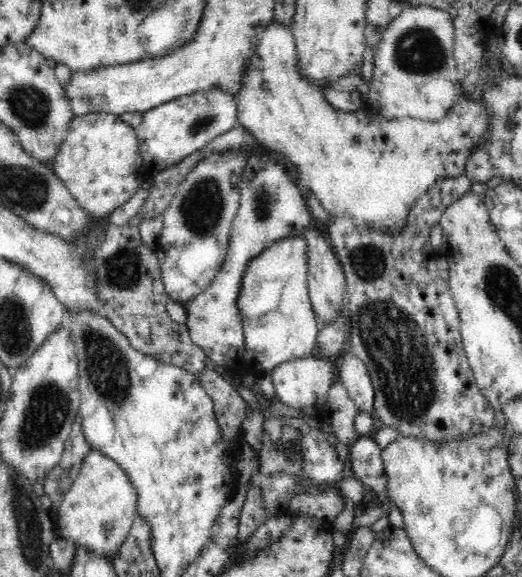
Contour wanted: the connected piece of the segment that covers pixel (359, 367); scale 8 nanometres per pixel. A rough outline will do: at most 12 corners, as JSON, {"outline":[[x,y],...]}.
{"outline":[[348,353],[338,377],[362,413],[373,413],[374,384],[366,364]]}

